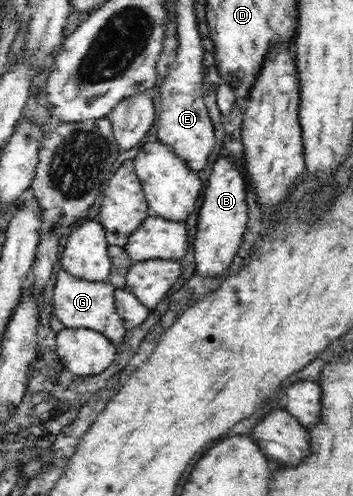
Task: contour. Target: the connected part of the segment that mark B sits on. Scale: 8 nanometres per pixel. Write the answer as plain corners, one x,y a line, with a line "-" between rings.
224,155
216,159
208,178
208,184
206,184
204,203
198,216
198,227
194,242
195,268
198,270
198,275
220,277
230,271
229,266
238,254
238,247
242,242
249,220
247,180
248,178
243,175
237,165
234,165
232,159

